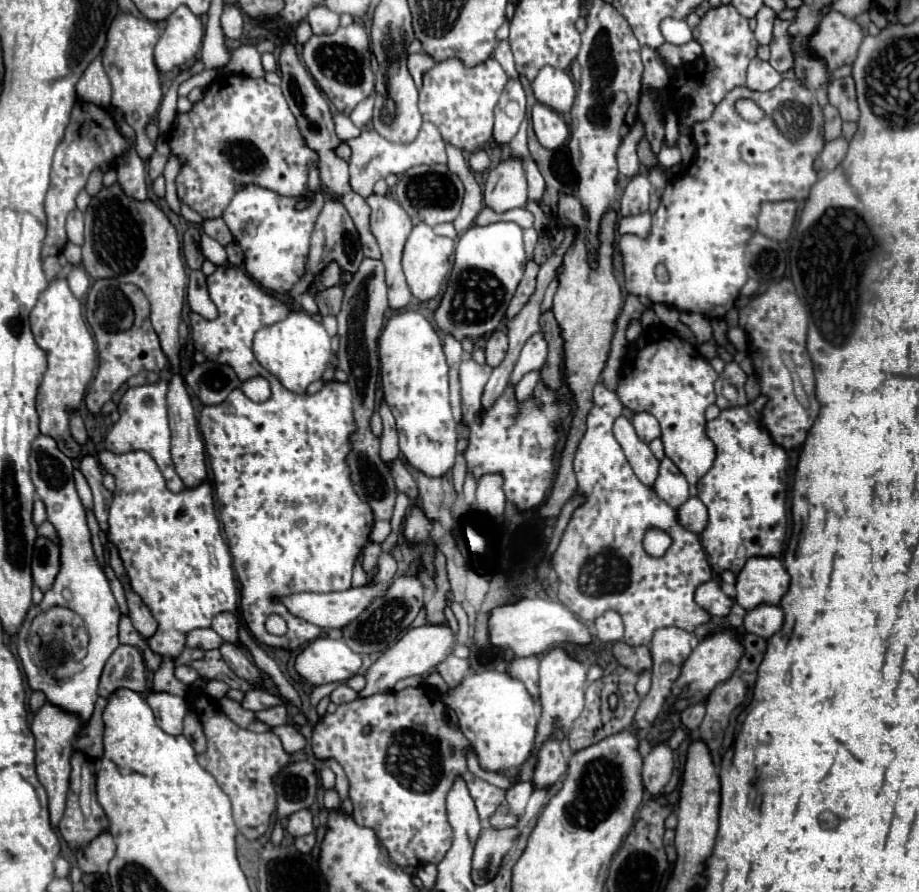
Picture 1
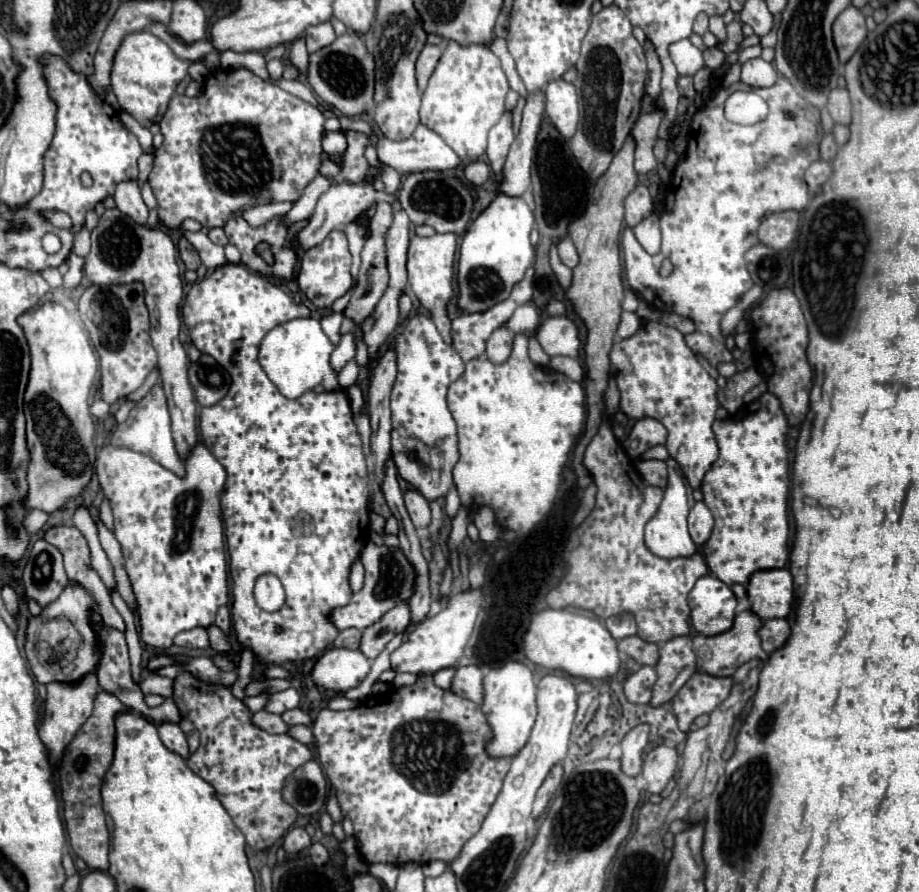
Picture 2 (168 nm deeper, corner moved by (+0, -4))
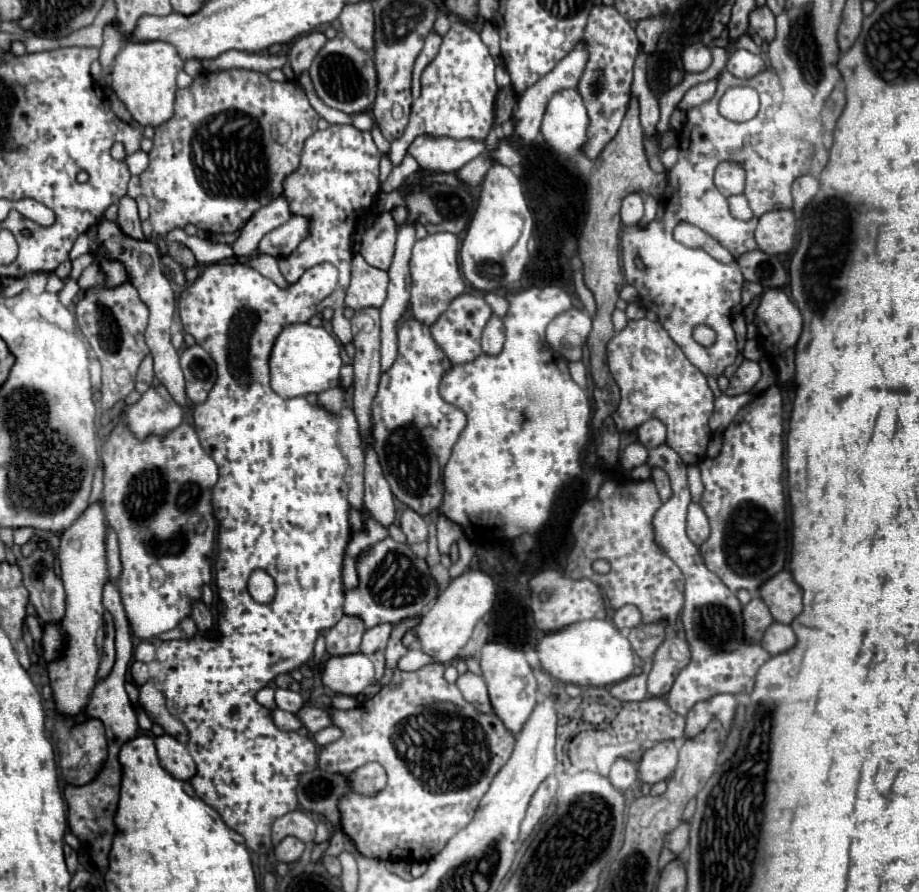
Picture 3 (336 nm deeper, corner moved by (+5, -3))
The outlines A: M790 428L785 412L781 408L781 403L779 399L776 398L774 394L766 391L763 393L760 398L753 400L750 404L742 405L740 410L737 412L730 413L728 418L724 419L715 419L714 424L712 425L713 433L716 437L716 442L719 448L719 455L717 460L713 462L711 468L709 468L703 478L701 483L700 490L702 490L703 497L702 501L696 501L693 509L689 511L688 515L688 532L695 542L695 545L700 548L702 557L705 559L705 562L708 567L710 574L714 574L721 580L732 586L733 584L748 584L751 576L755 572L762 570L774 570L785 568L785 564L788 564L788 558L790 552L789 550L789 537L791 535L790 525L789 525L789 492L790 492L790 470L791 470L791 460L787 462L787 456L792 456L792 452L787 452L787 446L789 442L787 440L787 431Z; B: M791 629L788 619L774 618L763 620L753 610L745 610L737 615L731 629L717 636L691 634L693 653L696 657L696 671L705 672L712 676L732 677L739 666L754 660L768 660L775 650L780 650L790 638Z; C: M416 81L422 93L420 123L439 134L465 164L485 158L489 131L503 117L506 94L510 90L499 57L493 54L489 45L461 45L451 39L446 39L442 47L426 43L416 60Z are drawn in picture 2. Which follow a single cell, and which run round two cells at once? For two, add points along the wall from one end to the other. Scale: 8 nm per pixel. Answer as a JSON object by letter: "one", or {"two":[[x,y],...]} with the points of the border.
{"A":{"two":[[702,500],[709,510],[714,523],[709,536],[700,549]]},"B":{"two":[[763,620],[758,630],[758,636],[762,650],[767,655]]},"C":{"two":[[442,47],[438,62],[430,73],[422,93]]}}

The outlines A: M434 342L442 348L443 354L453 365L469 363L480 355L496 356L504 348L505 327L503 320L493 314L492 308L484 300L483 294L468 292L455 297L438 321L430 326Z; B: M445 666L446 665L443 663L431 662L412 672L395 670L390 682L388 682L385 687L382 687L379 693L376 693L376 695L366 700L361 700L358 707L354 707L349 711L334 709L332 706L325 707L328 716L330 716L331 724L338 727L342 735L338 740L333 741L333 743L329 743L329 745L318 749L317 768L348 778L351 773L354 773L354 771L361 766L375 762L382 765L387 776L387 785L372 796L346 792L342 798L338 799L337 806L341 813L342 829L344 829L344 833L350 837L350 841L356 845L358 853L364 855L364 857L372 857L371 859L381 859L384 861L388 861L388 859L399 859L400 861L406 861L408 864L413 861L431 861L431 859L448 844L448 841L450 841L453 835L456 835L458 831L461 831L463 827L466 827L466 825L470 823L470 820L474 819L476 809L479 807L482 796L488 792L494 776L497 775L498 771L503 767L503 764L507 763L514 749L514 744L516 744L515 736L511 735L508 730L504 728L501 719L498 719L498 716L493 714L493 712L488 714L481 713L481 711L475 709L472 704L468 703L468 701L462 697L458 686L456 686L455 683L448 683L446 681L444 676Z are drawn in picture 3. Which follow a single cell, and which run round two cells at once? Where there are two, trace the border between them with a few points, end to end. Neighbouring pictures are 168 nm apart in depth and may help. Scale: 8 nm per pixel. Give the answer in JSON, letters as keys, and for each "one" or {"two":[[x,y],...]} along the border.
{"A":{"two":[[493,314],[481,333],[480,347],[483,353]]},"B":"one"}

